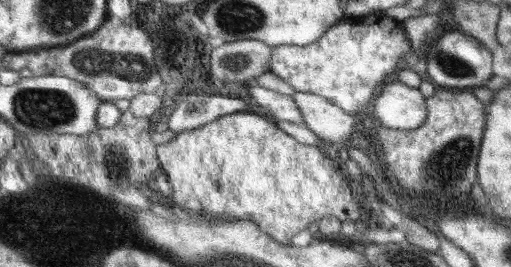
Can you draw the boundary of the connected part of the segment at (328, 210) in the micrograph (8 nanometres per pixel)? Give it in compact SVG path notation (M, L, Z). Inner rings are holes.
M236 112L220 116L217 120L196 128L177 133L171 142L157 144L161 168L172 188L171 200L201 216L213 216L221 220L251 220L276 241L291 244L291 238L301 230L322 218L332 216L341 221L357 221L361 208L351 196L349 184L333 168L333 162L320 147L301 144L289 136L265 116Z

